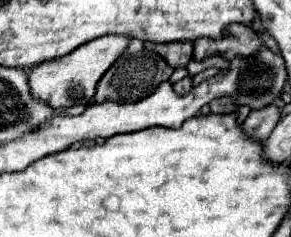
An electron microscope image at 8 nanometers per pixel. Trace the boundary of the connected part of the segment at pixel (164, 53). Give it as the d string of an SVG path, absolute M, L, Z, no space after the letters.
M146 42L144 44L146 50L152 50L156 54L160 54L172 68L178 66L186 66L192 60L192 42L168 42L168 44L154 44L154 42Z

